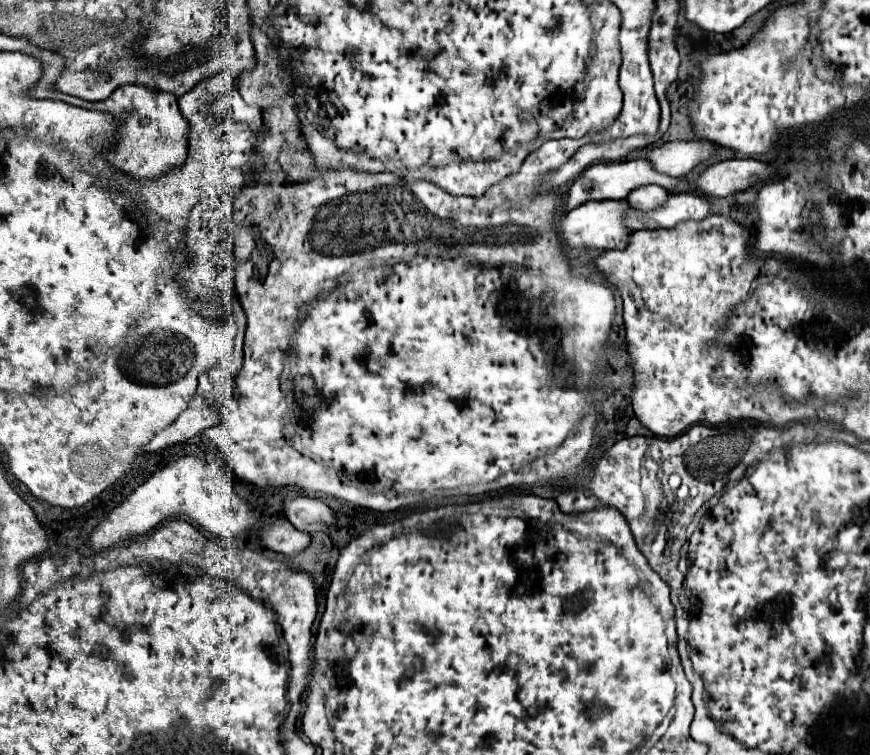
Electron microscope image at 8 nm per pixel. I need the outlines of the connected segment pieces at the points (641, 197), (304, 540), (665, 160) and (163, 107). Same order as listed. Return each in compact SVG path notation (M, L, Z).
M644 186L644 188L636 188L634 192L630 192L630 196L626 200L632 204L632 208L650 212L650 210L660 208L668 196L670 196L670 192L662 186Z
M276 520L272 524L268 524L262 530L262 542L266 548L292 556L292 554L300 554L302 550L306 550L310 546L310 534L306 532L298 532L288 520Z
M692 140L692 142L668 142L660 148L650 150L648 160L658 172L668 176L686 176L694 166L708 160L716 152L714 142Z
M50 52L50 64L44 68L42 80L34 86L32 96L34 98L54 98L54 100L64 100L68 104L88 108L88 110L102 110L110 112L120 120L120 132L118 132L118 142L114 144L112 150L104 152L106 158L118 168L126 170L136 178L158 178L164 174L168 168L180 166L186 160L186 148L188 148L188 122L182 118L180 108L176 104L176 96L170 92L154 92L148 86L142 84L126 84L116 88L106 100L100 102L88 102L82 98L74 98L68 94L62 94L54 88L54 82L64 70L64 56Z

